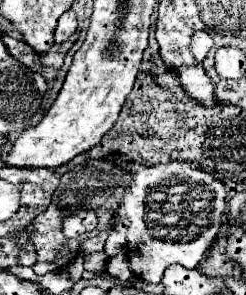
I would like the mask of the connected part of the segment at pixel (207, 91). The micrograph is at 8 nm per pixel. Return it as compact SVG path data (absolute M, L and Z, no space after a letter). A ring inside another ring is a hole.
M194 63L190 67L178 67L176 71L180 85L186 93L190 93L198 105L210 107L210 105L218 105L218 99L214 95L214 83L210 81L210 77L206 75L202 63Z

